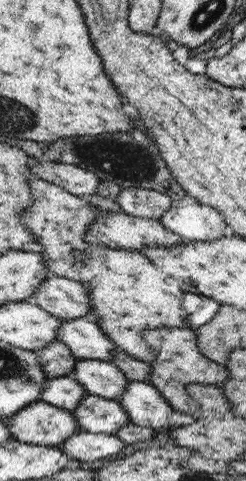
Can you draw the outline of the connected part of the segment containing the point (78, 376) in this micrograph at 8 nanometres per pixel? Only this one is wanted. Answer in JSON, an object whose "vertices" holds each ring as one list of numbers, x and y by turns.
{"vertices":[[78,359,74,372,68,377,78,381,90,395,116,400,123,395,128,379,116,369,112,361]]}

